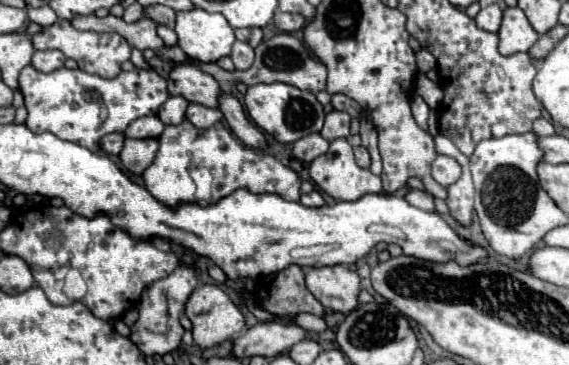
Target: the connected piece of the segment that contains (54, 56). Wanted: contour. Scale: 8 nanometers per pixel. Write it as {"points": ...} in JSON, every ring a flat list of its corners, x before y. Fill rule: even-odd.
{"points":[[41,50,33,54,31,66,35,66,41,72,53,72,53,70,63,68,65,60,67,60,65,54,61,54,59,50]]}

